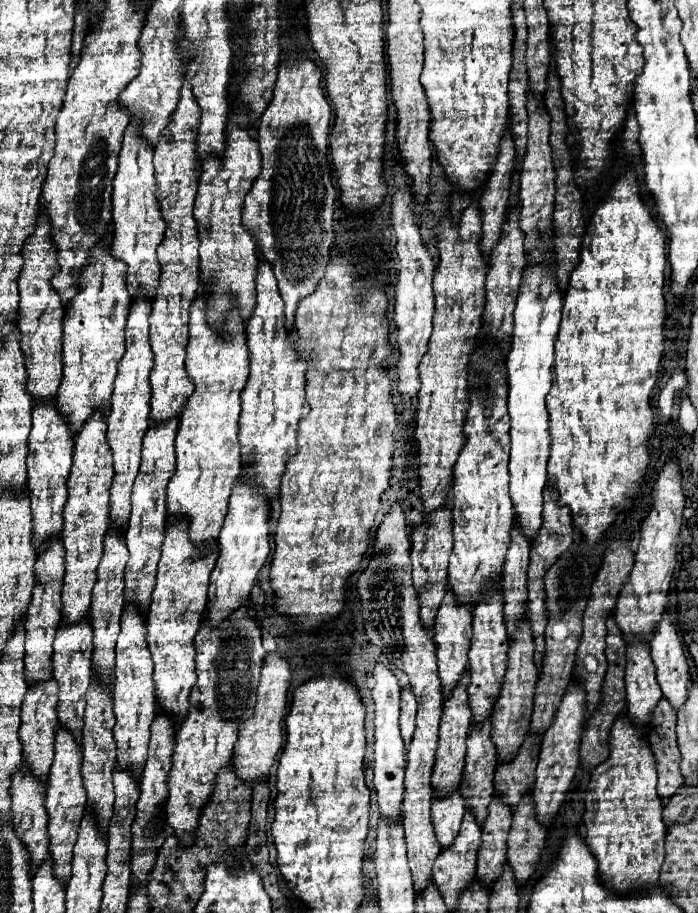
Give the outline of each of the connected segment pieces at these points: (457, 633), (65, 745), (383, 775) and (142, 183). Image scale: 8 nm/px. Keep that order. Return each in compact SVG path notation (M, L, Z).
M447 588L443 604L439 606L433 630L435 630L435 642L437 642L439 678L443 682L443 694L447 694L465 672L467 652L471 646L471 608L455 608L455 596L451 596L451 588Z
M57 728L55 732L55 758L47 776L47 800L45 808L49 814L49 852L51 858L55 858L55 876L59 876L63 882L69 880L71 876L71 856L73 856L73 846L77 840L77 830L79 822L85 814L85 786L81 778L81 744L75 740L71 732L65 728Z
M377 662L373 670L375 686L371 690L371 696L375 700L375 756L373 756L373 770L375 770L375 792L377 792L377 802L379 810L383 816L397 818L401 812L401 802L403 802L403 776L405 776L405 754L407 748L403 744L401 732L399 732L399 696L401 696L401 686L397 676L393 674L391 668L385 664Z
M137 118L129 122L119 152L119 170L113 182L113 230L111 250L115 258L127 264L127 288L131 298L135 298L139 286L143 286L147 290L147 296L153 298L161 270L155 252L163 240L165 220L161 218L157 200L153 146L141 136L141 120Z

